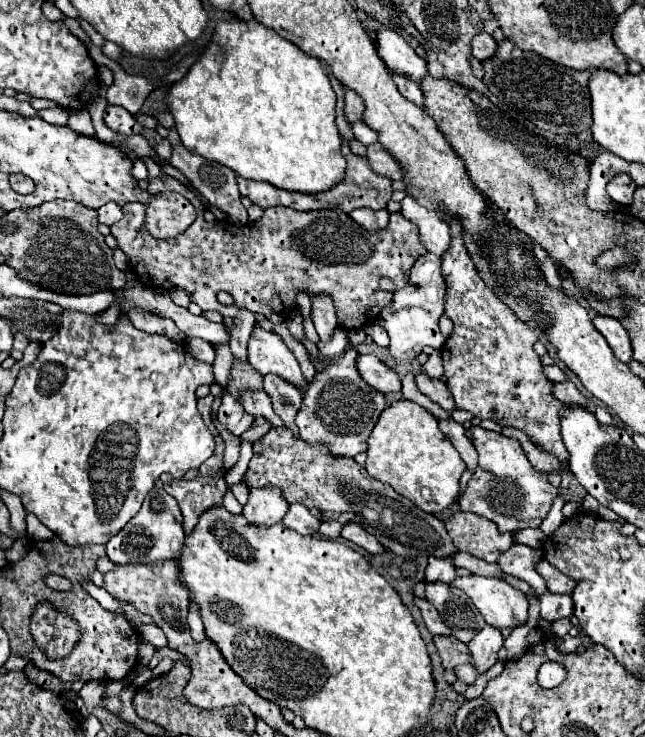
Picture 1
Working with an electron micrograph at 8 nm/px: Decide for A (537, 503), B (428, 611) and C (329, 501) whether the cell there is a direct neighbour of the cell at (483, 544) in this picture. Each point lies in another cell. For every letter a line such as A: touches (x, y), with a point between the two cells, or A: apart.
A: touches (487, 519)
B: apart
C: touches (450, 536)

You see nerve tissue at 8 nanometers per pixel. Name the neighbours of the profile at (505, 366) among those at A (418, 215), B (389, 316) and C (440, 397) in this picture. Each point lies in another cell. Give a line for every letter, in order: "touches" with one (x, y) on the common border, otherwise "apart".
A: touches (449, 235)
B: touches (444, 282)
C: touches (450, 392)

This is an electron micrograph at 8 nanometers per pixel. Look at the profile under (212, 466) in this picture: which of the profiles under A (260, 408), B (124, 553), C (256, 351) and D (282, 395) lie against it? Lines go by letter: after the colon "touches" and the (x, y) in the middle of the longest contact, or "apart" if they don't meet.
A: apart
B: touches (179, 509)
C: apart
D: apart

